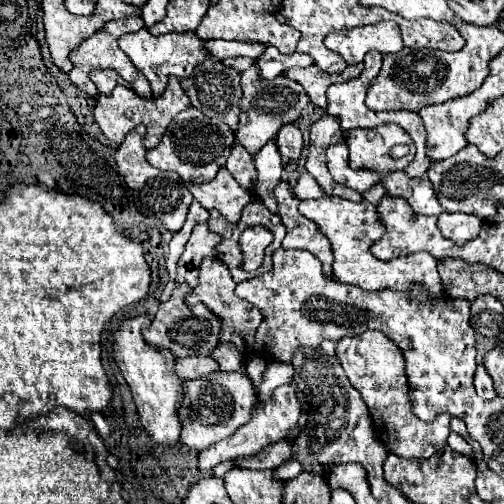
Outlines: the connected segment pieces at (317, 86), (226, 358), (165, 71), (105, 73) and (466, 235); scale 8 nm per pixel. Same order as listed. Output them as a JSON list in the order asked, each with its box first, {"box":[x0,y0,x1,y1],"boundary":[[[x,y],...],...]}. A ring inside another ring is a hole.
[{"box":[284,62,364,108],"boundary":[[[360,62],[360,64],[346,66],[346,70],[340,72],[340,74],[326,74],[318,66],[308,66],[308,68],[290,68],[290,70],[284,72],[284,76],[300,82],[304,86],[304,90],[308,92],[312,104],[316,104],[320,108],[326,108],[328,106],[328,98],[326,98],[328,86],[332,86],[336,82],[354,80],[356,76],[360,76],[362,70],[364,70],[364,66]]]},{"box":[212,344,244,372],"boundary":[[[218,344],[212,352],[212,358],[220,364],[224,372],[242,372],[244,370],[244,356],[238,352],[234,344]]]},{"box":[118,28,206,96],"boundary":[[[142,28],[140,32],[132,32],[132,34],[124,34],[118,38],[118,46],[122,48],[122,52],[132,60],[132,64],[146,76],[146,80],[152,86],[154,96],[162,94],[168,82],[168,76],[174,74],[178,78],[190,76],[194,66],[198,62],[204,60],[206,56],[206,48],[204,48],[204,40],[200,40],[194,32],[182,32],[182,34],[162,34],[162,36],[152,36],[146,28]]]},{"box":[90,70,131,94],"boundary":[[[98,70],[98,72],[92,72],[90,78],[92,78],[94,84],[98,86],[98,92],[100,92],[100,94],[110,94],[116,84],[124,84],[124,86],[131,88],[127,82],[124,82],[124,80],[122,80],[116,72],[112,72],[112,70]]]},{"box":[438,212,482,246],"boundary":[[[444,212],[438,216],[440,232],[458,246],[464,246],[466,242],[474,240],[480,232],[480,226],[482,226],[482,220],[470,214],[446,214]]]}]

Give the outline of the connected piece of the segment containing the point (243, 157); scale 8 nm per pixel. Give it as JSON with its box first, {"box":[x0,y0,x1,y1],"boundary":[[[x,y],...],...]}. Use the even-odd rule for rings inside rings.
{"box":[226,144,256,190],"boundary":[[[240,144],[232,146],[230,156],[226,160],[226,168],[240,182],[240,186],[244,186],[246,190],[254,190],[254,186],[256,186],[254,162],[252,162],[252,156],[248,152],[244,152],[244,148],[240,148]]]}

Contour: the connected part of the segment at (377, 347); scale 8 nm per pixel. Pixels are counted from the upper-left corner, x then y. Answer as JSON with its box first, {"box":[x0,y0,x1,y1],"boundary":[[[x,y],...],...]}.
{"box":[336,330,450,458],"boundary":[[[368,330],[360,336],[344,336],[340,342],[336,342],[336,356],[340,358],[348,380],[360,392],[362,400],[372,412],[376,434],[388,446],[388,452],[398,454],[402,458],[430,458],[446,446],[446,438],[450,434],[450,416],[444,414],[432,422],[416,420],[408,396],[404,354],[396,348],[396,344],[392,344],[392,340],[384,336],[384,332]]]}

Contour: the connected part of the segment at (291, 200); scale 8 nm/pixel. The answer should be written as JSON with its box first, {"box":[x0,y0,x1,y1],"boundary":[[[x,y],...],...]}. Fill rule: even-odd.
{"box":[274,182,332,276],"boundary":[[[280,182],[274,190],[274,198],[278,202],[278,214],[282,218],[282,224],[286,226],[288,234],[282,242],[282,248],[296,248],[296,250],[308,250],[314,256],[322,260],[322,270],[326,276],[332,276],[332,244],[328,244],[328,238],[308,220],[300,214],[298,204],[300,200],[292,196],[288,182]]]}

